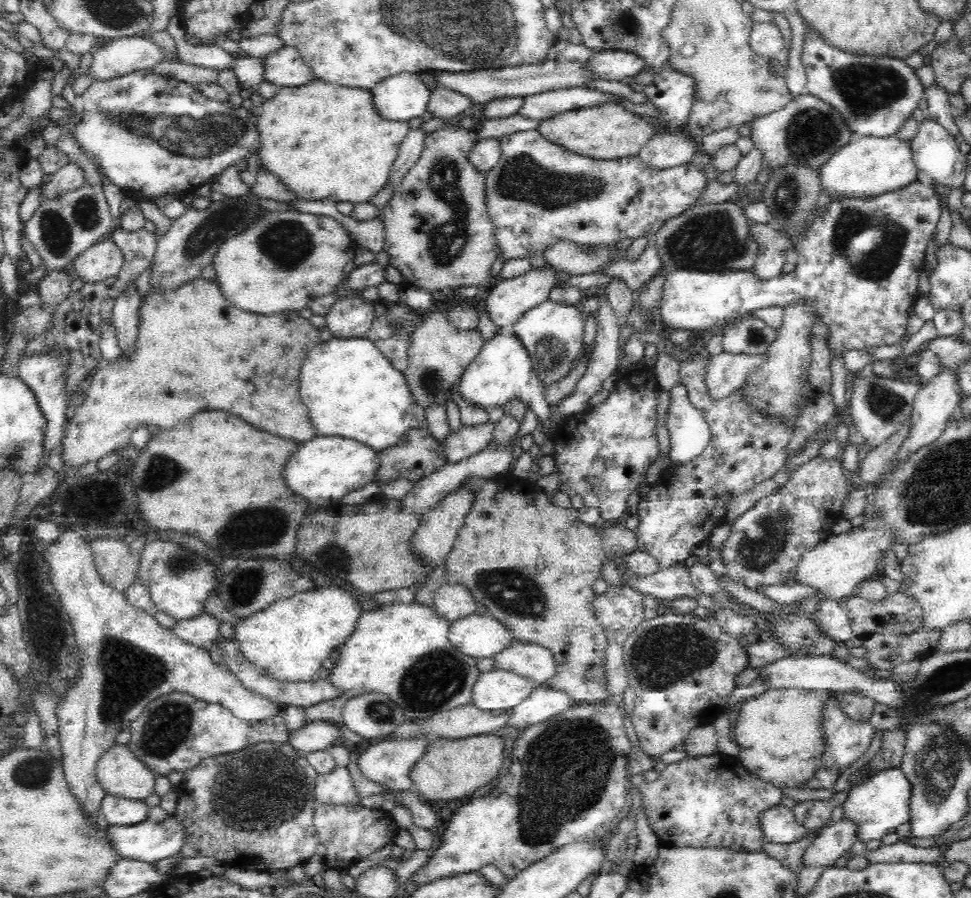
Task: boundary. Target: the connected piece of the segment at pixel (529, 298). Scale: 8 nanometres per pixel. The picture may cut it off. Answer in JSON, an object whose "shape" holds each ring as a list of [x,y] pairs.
{"shape":[[[552,268],[544,270],[528,270],[522,276],[513,279],[502,279],[501,282],[492,284],[485,291],[485,311],[491,321],[500,329],[502,326],[512,326],[518,319],[531,308],[549,299],[550,290],[556,284],[556,272]]]}

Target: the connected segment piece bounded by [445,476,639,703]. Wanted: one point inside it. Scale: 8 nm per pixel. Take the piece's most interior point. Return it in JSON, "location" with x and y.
{"location":[532,564]}

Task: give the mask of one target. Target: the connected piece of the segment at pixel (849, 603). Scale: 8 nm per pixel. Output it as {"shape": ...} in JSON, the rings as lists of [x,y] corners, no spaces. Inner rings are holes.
{"shape":[[[897,592],[895,595],[887,595],[882,602],[870,602],[858,594],[846,598],[842,606],[847,612],[851,622],[852,639],[849,643],[851,646],[863,646],[867,650],[869,664],[880,670],[892,671],[895,666],[908,660],[922,660],[932,653],[940,642],[942,631],[928,631],[923,627],[921,621],[921,604],[908,592],[906,594]]]}

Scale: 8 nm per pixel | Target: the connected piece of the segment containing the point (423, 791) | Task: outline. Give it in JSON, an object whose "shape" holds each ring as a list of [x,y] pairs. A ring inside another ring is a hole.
{"shape":[[[493,733],[468,738],[434,739],[414,763],[409,776],[414,790],[424,800],[438,802],[460,799],[492,782],[504,764],[504,741]]]}

